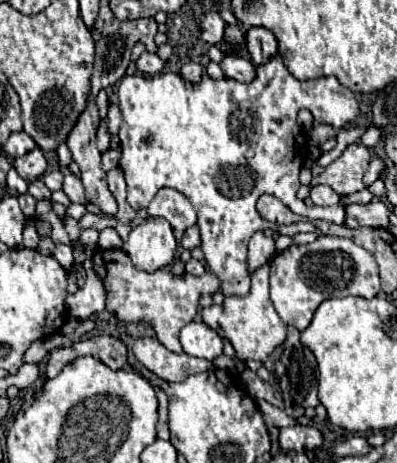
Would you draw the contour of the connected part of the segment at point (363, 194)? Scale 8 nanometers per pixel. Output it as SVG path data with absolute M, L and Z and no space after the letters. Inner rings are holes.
M364 188L363 190L356 192L354 194L348 196L341 196L340 203L344 206L352 203L367 204L371 202L372 199L373 195L369 192L367 188Z

